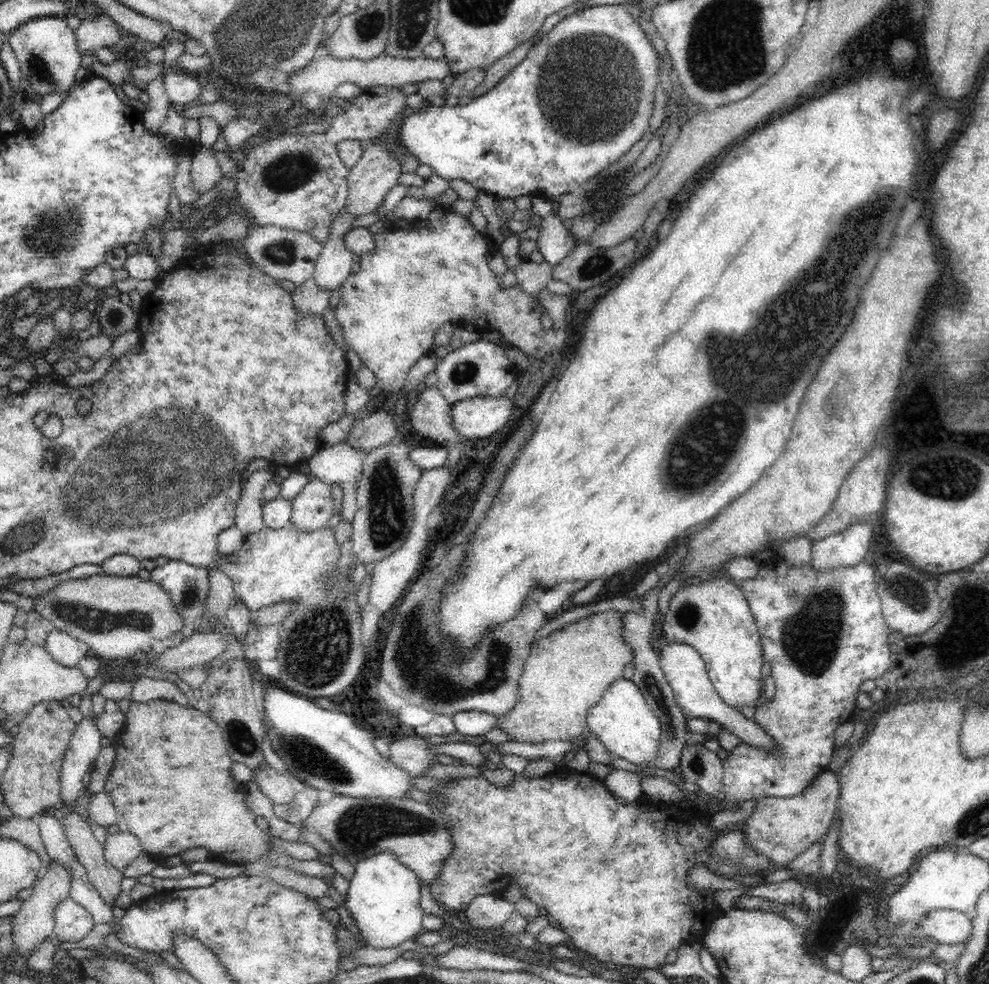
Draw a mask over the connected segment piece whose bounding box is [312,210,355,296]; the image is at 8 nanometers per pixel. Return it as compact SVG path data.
M348 211L339 212L331 224L329 239L322 247L313 272L312 277L314 277L316 287L323 292L330 293L331 296L352 275L350 266L355 258L344 247L344 241L342 241L344 234L349 232L352 222L354 222L354 217L350 217Z

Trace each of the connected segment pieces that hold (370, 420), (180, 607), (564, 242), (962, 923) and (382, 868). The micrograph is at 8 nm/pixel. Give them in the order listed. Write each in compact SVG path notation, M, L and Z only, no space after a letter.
M374 409L370 416L366 415L362 420L353 423L344 442L365 455L375 448L391 443L397 439L397 427L392 414L391 411Z
M169 560L150 572L150 580L168 593L181 616L182 641L193 633L194 620L206 610L206 592L209 589L206 567L195 567L181 560Z
M530 195L530 209L534 215L540 217L535 248L546 265L554 268L575 247L568 231L569 223L562 224L553 211L551 200L545 196Z
M936 910L921 922L919 929L932 938L936 945L966 944L973 931L973 922L970 915L950 910Z
M378 854L354 866L343 905L366 943L364 947L390 949L416 938L422 930L421 921L425 914L418 880L418 876L399 864L392 854Z

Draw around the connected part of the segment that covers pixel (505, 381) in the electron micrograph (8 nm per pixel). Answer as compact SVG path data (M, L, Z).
M484 339L454 349L438 360L434 372L437 376L436 388L450 406L474 397L500 396L517 377L517 371L504 355L504 349Z

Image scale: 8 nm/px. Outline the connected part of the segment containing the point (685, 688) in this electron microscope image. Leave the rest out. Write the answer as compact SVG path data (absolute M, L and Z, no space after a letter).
M669 643L669 645L663 648L662 654L659 655L659 661L664 678L670 685L674 701L676 701L678 709L682 711L684 719L706 719L718 723L722 730L728 730L728 732L734 734L734 736L737 736L740 741L744 741L746 744L754 744L762 748L774 750L774 743L772 743L770 735L766 735L762 731L762 727L758 727L754 720L746 719L738 710L728 707L718 697L718 693L714 691L714 687L712 687L712 683L708 678L706 665L694 648L686 644Z

